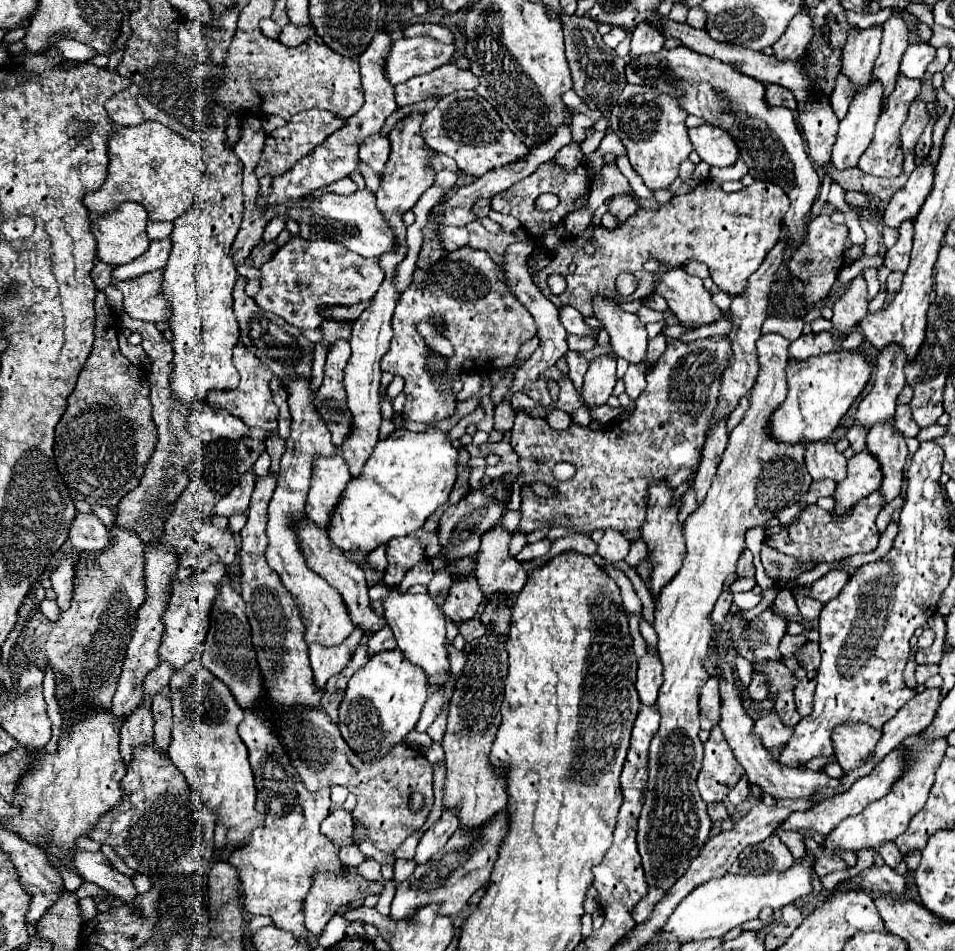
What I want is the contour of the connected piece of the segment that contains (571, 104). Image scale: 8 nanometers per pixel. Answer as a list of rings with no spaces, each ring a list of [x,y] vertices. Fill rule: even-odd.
[[[568,90],[568,92],[562,94],[562,102],[564,102],[568,108],[578,108],[578,112],[586,112],[586,110],[588,110],[588,106],[584,106],[584,102],[582,102],[572,90]]]

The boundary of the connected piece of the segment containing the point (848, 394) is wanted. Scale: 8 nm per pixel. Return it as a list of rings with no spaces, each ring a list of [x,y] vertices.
[[[840,350],[832,354],[814,356],[802,362],[788,362],[788,398],[784,404],[772,414],[770,420],[770,436],[774,440],[804,444],[826,440],[840,418],[848,412],[852,402],[864,390],[870,380],[870,366],[860,352]]]

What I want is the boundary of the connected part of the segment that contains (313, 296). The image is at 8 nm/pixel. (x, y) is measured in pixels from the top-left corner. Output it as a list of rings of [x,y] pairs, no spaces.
[[[296,238],[278,248],[278,252],[260,268],[260,292],[254,302],[268,312],[278,314],[296,328],[320,328],[324,322],[320,310],[330,306],[352,306],[368,302],[378,292],[386,274],[378,258],[364,258],[332,238],[306,240]]]

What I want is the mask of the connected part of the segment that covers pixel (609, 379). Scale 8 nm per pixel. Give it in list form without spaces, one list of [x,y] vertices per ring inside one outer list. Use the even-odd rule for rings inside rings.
[[[600,356],[590,362],[590,368],[584,376],[584,386],[582,386],[582,398],[586,406],[604,406],[608,396],[612,394],[616,384],[616,362]]]

